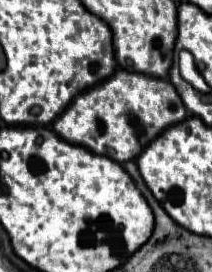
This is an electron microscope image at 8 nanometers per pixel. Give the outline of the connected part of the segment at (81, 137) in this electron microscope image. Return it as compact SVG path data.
M118 68L98 86L78 94L60 118L52 122L52 130L70 144L80 144L94 154L124 164L134 160L162 130L182 122L184 118L186 106L180 102L180 96L168 80Z

